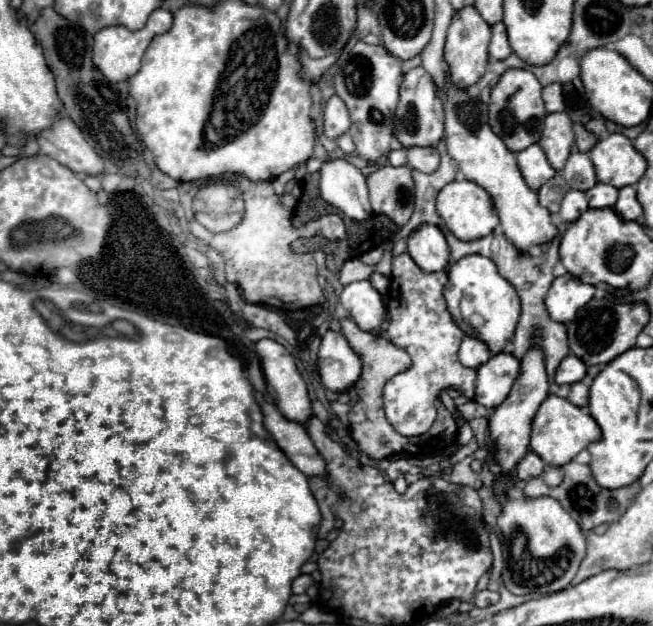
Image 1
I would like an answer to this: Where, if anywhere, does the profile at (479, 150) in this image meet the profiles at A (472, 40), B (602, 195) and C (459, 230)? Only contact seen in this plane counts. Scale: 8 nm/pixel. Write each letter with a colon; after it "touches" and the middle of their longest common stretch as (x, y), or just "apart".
A: touches (456, 87)
B: apart
C: touches (488, 194)

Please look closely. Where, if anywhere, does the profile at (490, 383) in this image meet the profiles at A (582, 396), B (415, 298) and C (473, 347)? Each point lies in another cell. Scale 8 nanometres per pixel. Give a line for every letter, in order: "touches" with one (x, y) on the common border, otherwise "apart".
A: apart
B: touches (475, 384)
C: touches (484, 362)

